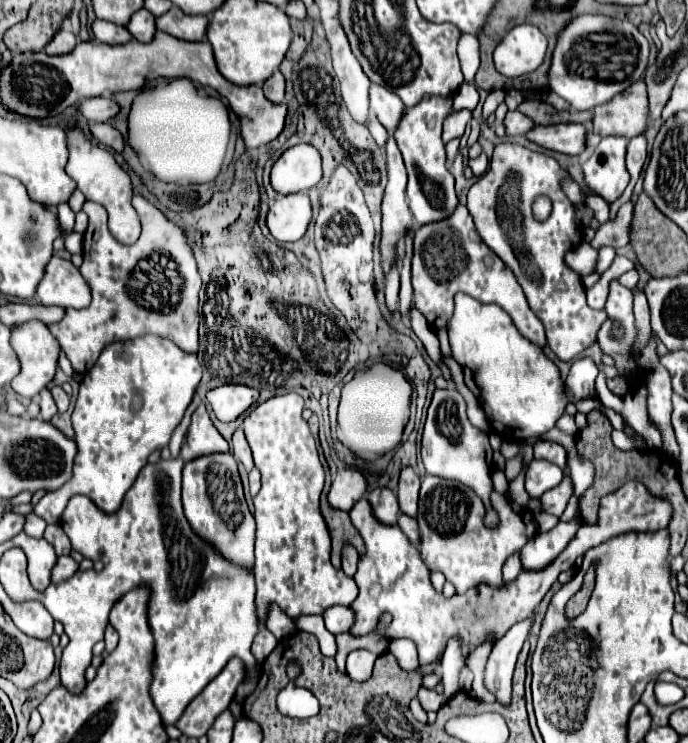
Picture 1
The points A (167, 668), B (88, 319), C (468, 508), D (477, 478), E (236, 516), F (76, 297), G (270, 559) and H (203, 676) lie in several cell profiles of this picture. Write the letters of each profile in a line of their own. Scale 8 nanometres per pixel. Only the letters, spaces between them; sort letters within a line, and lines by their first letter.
A H
B
C
D
E
F
G

